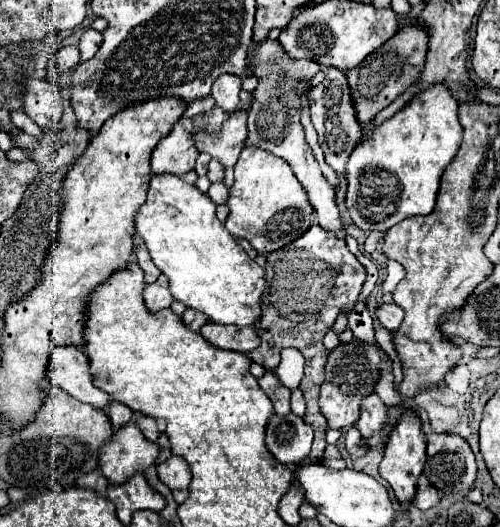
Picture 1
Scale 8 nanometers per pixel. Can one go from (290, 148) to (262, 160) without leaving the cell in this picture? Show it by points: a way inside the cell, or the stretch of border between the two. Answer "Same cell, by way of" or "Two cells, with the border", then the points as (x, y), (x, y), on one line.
Two cells, with the border (253, 146), (268, 150), (271, 154), (285, 160), (291, 166), (291, 170), (295, 173), (301, 186), (305, 189), (309, 200)

